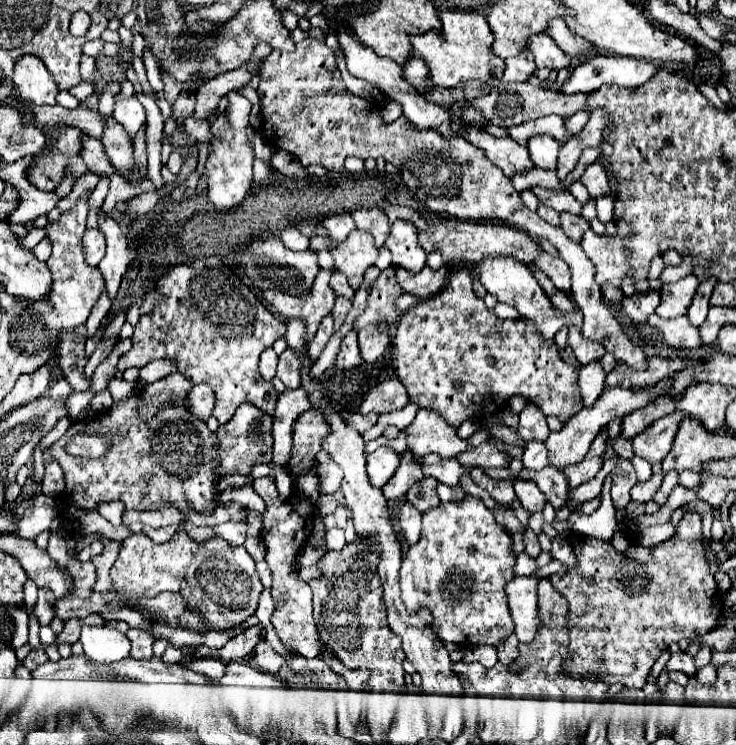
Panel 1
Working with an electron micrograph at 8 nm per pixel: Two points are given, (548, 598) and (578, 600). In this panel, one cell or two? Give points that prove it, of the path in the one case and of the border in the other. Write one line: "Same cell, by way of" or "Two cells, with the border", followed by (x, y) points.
Two cells, with the border (549, 579), (553, 588), (568, 602), (566, 621), (569, 645), (567, 646), (562, 671), (574, 679), (589, 679)

